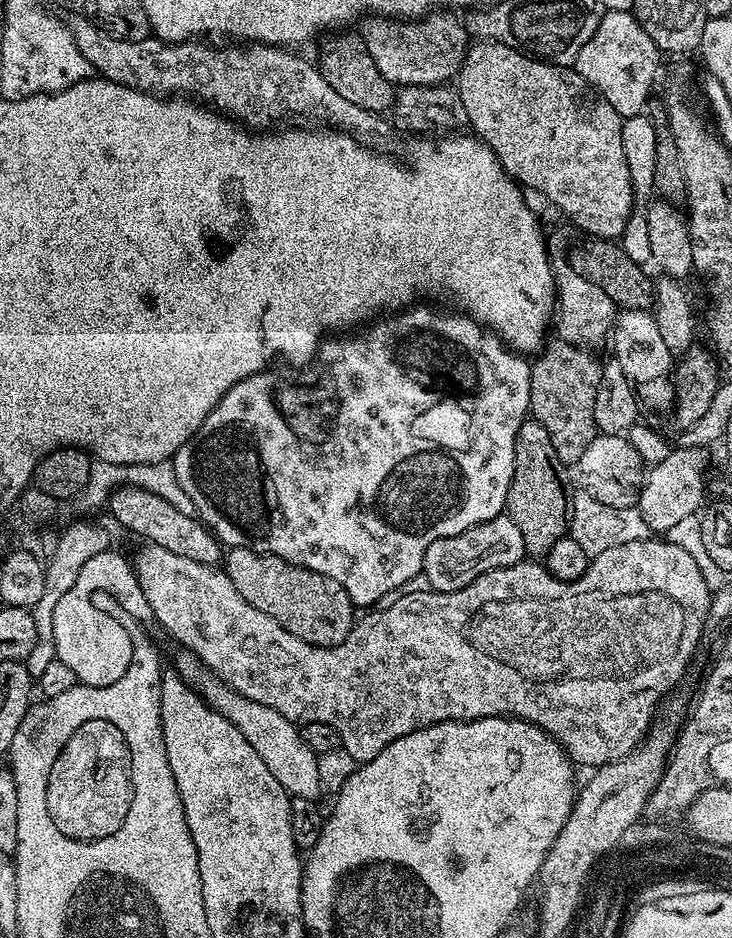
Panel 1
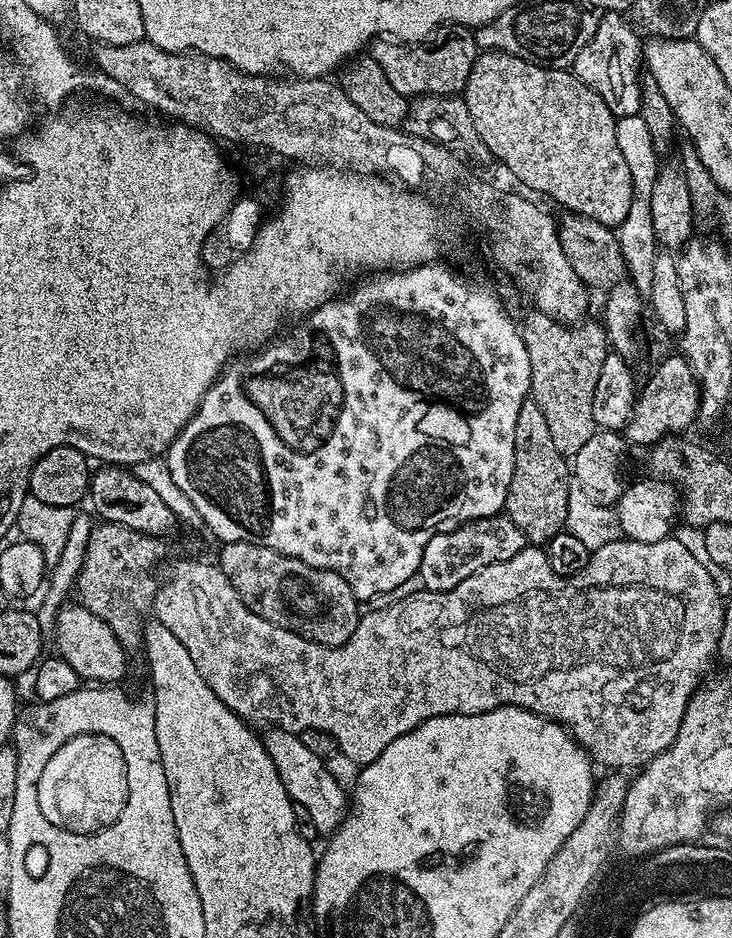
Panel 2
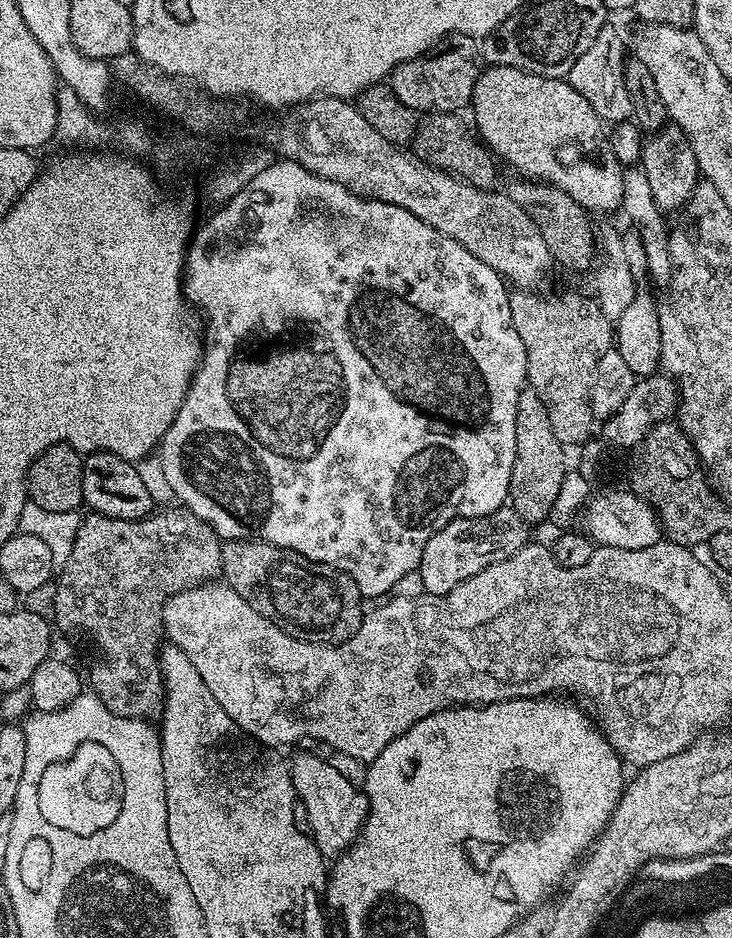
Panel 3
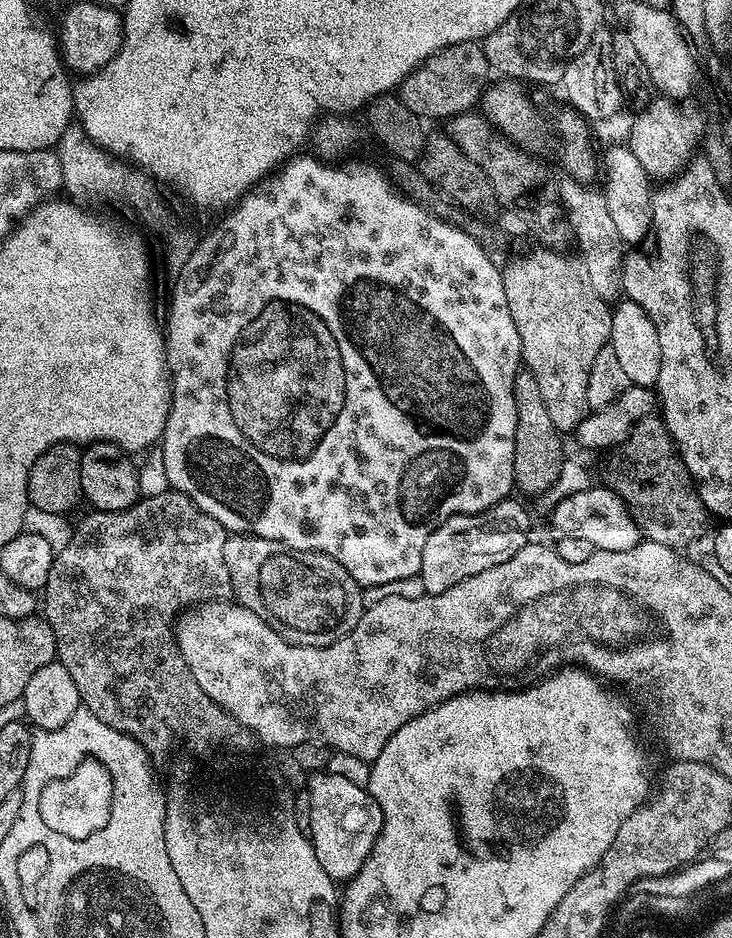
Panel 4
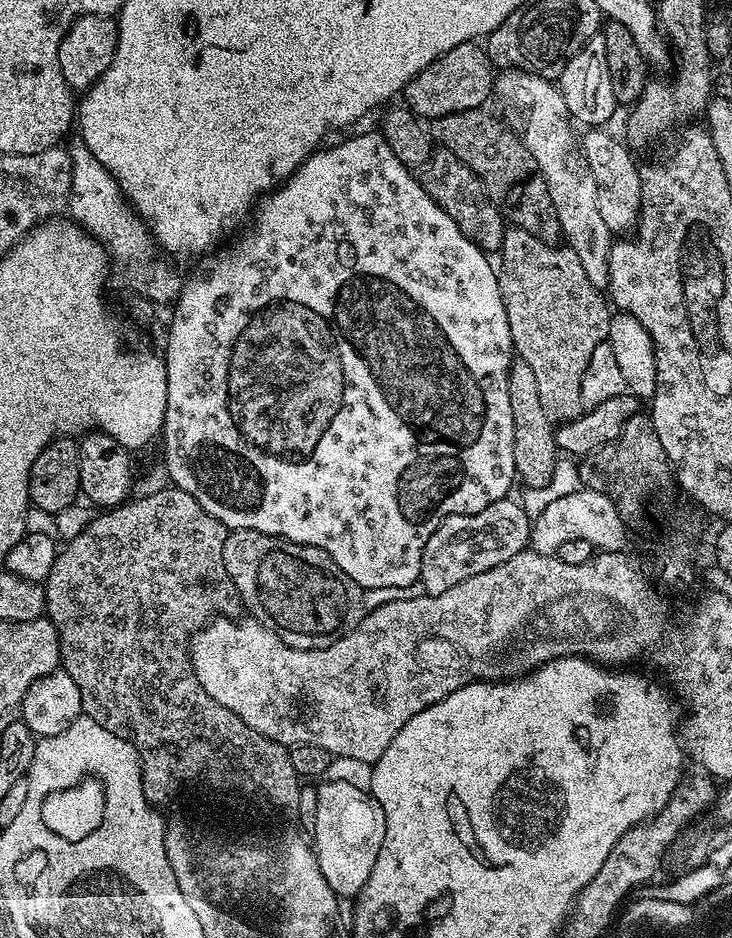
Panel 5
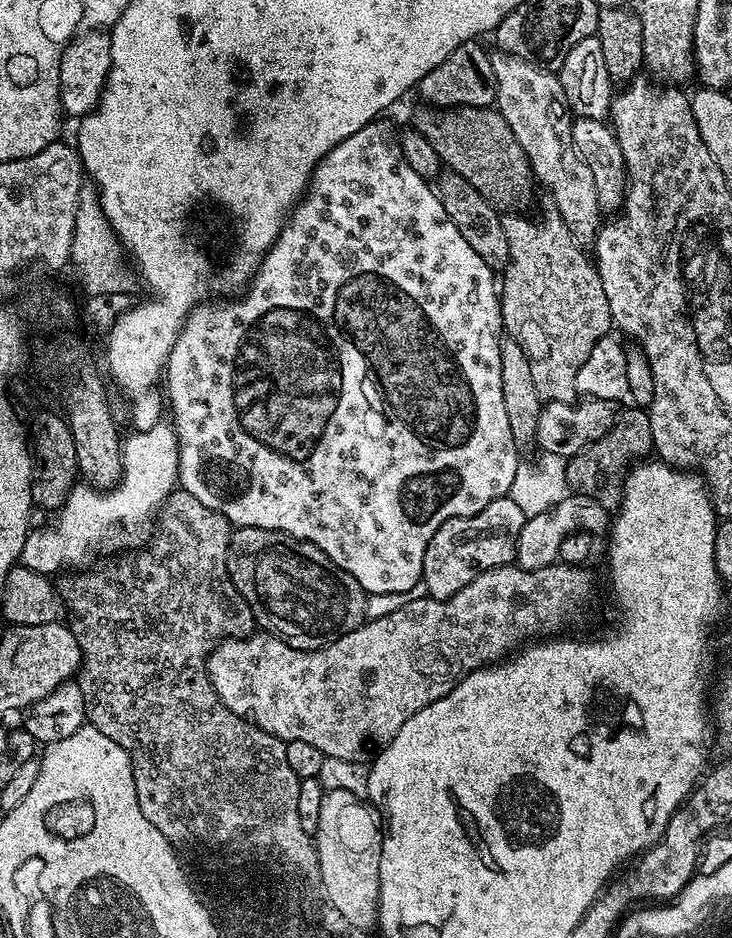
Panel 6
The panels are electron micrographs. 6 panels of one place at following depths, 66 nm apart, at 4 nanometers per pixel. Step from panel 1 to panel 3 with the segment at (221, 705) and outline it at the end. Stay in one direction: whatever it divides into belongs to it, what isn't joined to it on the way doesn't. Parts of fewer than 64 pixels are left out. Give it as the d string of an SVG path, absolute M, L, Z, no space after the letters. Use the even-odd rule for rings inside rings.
M303 750L297 752L297 756L290 760L292 785L302 805L303 819L304 816L308 819L307 831L324 857L339 858L356 843L364 829L368 820L368 798L357 785L346 782L346 778L334 770L331 760L314 758Z

